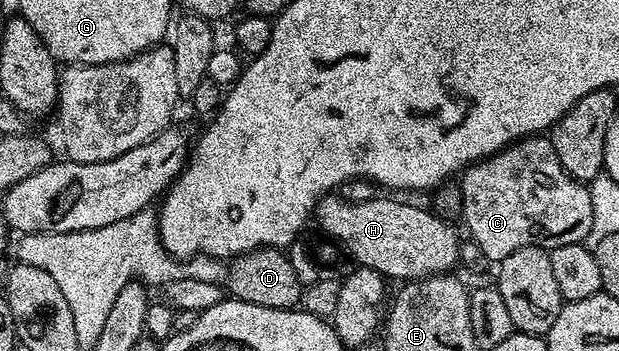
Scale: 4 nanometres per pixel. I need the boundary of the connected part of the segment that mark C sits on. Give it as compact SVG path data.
M550 136L524 137L500 153L468 165L461 174L461 180L461 214L467 224L466 236L475 242L488 262L504 261L521 247L540 245L550 251L562 245L578 245L589 235L593 224L590 191L584 182L574 181L565 167L561 167L561 159L557 159L557 151L553 151Z

